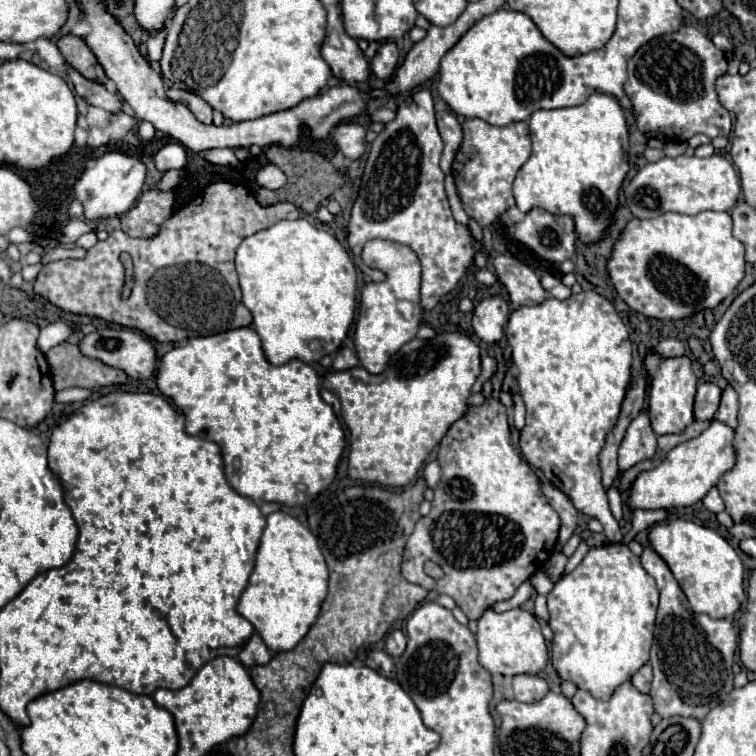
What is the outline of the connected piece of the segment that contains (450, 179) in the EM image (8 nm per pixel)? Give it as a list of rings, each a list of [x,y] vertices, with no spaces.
[[[446,175],[444,183],[445,191],[454,219],[458,223],[468,226],[469,216],[467,215],[467,213],[465,213],[461,200],[458,196],[454,177],[452,175]]]

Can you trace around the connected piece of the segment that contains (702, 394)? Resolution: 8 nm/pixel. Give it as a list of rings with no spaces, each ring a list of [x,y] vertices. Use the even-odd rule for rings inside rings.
[[[701,383],[695,395],[695,409],[693,409],[695,421],[713,419],[719,407],[719,399],[721,399],[721,389],[715,383]]]

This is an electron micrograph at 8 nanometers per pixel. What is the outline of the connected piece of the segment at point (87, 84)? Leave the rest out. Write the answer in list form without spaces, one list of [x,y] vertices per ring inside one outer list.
[[[67,67],[67,75],[69,75],[69,81],[73,83],[75,87],[75,93],[79,97],[83,97],[89,105],[95,105],[95,107],[103,107],[107,111],[117,111],[121,109],[121,99],[113,93],[109,93],[105,89],[105,85],[101,83],[95,83],[95,81],[89,81],[85,79],[81,73],[77,73],[73,67]]]

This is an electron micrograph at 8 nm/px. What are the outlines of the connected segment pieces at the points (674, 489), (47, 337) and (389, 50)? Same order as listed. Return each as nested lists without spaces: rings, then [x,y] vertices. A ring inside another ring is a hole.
[[[713,419],[711,425],[695,439],[673,447],[667,457],[651,471],[643,471],[631,487],[629,505],[631,509],[671,509],[689,507],[701,501],[707,491],[717,485],[719,477],[733,469],[735,449],[733,449],[735,429],[723,425],[723,421]]]
[[[57,321],[57,323],[51,323],[47,327],[41,329],[39,333],[39,339],[37,339],[37,345],[43,353],[47,353],[51,347],[63,343],[69,339],[71,333],[75,333],[77,329],[73,327],[73,323],[63,323],[63,321]]]
[[[393,41],[381,43],[379,49],[377,49],[377,53],[375,53],[375,57],[371,59],[373,73],[379,79],[389,79],[395,73],[397,63],[399,63],[399,47]]]

